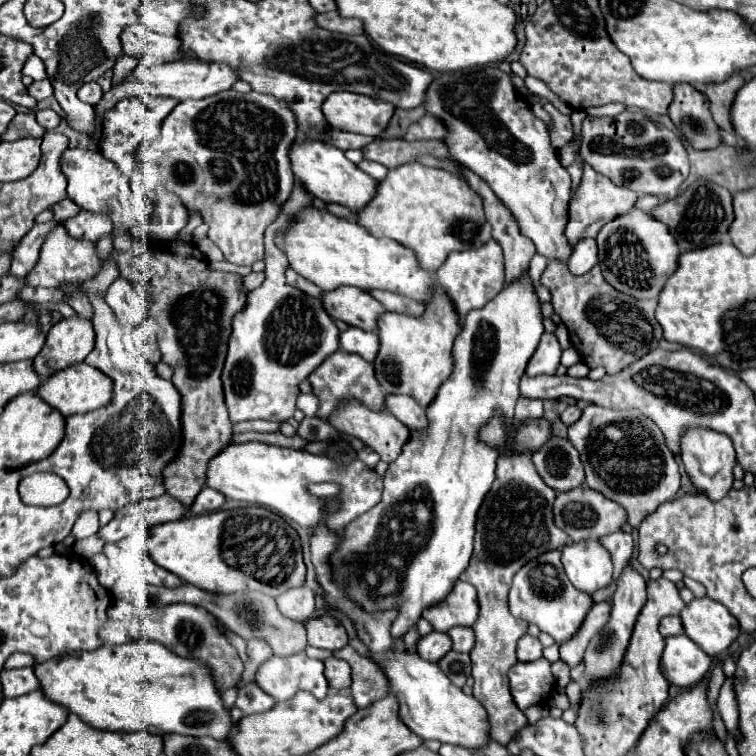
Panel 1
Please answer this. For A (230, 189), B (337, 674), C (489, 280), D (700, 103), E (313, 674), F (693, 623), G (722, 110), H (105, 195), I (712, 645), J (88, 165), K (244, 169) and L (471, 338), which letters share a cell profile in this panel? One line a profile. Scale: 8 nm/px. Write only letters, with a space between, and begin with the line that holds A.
A K
B
C
D
E
F I
G
H J
L

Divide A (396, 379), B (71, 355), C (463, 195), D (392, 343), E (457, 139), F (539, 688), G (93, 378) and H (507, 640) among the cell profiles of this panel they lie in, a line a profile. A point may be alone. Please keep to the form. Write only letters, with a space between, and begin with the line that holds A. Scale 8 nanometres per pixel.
A D
B
C
E
F
G
H

